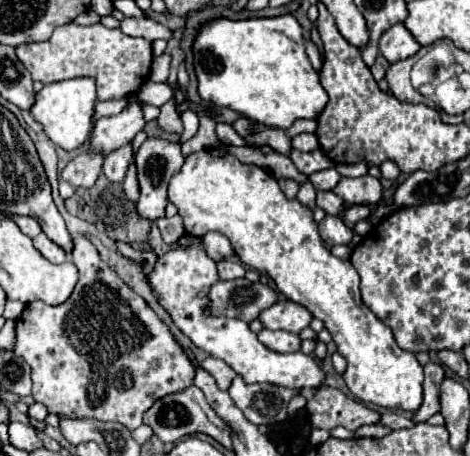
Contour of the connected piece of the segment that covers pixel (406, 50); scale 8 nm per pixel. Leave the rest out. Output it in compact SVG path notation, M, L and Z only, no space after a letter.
M398 23L380 37L378 49L388 59L388 63L396 63L416 55L420 49L420 43L410 35L410 31L402 23Z

